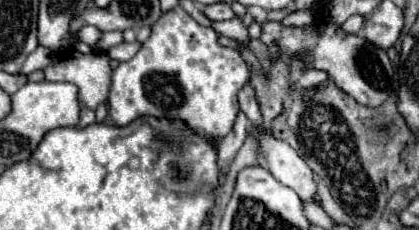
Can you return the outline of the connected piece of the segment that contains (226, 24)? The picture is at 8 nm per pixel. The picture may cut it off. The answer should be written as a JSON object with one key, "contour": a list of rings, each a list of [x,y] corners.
{"contour":[[[234,17],[230,21],[214,21],[212,23],[212,29],[216,29],[216,33],[224,35],[224,37],[230,37],[230,39],[236,39],[240,45],[248,47],[248,31],[242,23],[242,17]]]}

